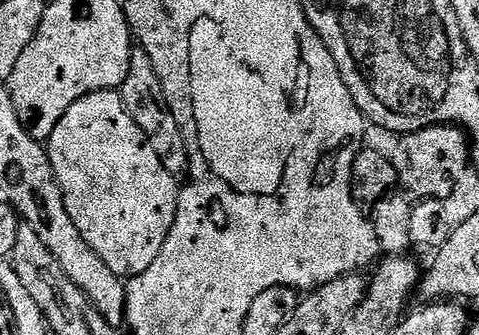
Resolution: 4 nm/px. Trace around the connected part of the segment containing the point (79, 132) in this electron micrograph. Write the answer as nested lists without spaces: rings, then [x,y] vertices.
[[[115,92],[91,93],[78,99],[64,112],[46,142],[48,165],[64,200],[67,224],[76,228],[73,229],[75,236],[99,264],[101,261],[114,276],[123,279],[137,277],[150,267],[150,263],[154,263],[158,251],[162,251],[174,208],[169,190],[165,189],[158,175],[154,175],[154,167],[150,167],[139,140],[128,134],[128,124],[128,116],[121,109],[120,98]]]

